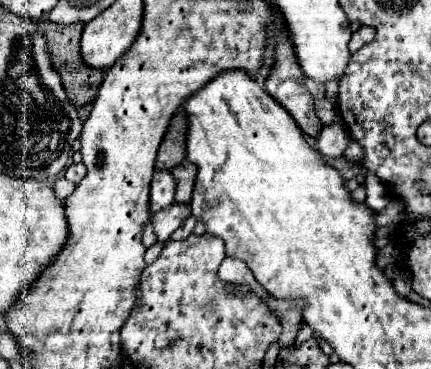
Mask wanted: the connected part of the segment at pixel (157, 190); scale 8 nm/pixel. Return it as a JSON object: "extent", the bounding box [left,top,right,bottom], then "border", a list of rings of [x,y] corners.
{"extent":[150,170,174,214],"border":[[[156,170],[150,184],[150,214],[174,202],[174,180],[168,170]]]}

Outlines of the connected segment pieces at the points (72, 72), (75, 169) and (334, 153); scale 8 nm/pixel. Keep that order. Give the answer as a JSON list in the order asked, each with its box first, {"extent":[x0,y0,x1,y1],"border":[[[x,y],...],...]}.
[{"extent":[38,20,104,106],"border":[[[40,20],[38,22],[38,30],[42,32],[42,36],[46,38],[46,44],[48,44],[48,56],[52,60],[52,66],[60,74],[66,96],[76,106],[84,106],[84,104],[92,102],[96,98],[98,88],[102,84],[102,78],[104,78],[102,70],[94,70],[94,68],[90,68],[82,62],[82,56],[80,56],[82,28],[84,28],[84,22],[74,22],[74,24],[68,24],[68,26],[60,26],[60,24],[54,24],[50,20]]]},{"extent":[66,162,86,184],"border":[[[78,162],[78,164],[70,164],[70,166],[66,168],[66,178],[68,178],[70,182],[74,182],[74,184],[78,184],[84,176],[86,176],[86,168],[84,168],[82,162]]]},{"extent":[316,122,348,158],"border":[[[342,122],[324,126],[316,142],[316,150],[328,158],[340,158],[346,146],[348,146],[348,130]]]}]

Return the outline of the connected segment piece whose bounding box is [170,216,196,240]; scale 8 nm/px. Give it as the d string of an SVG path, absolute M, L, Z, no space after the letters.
M188 216L188 218L180 224L180 228L170 236L170 240L184 240L184 236L190 236L190 234L192 234L194 224L196 224L196 218L194 218L194 216Z

